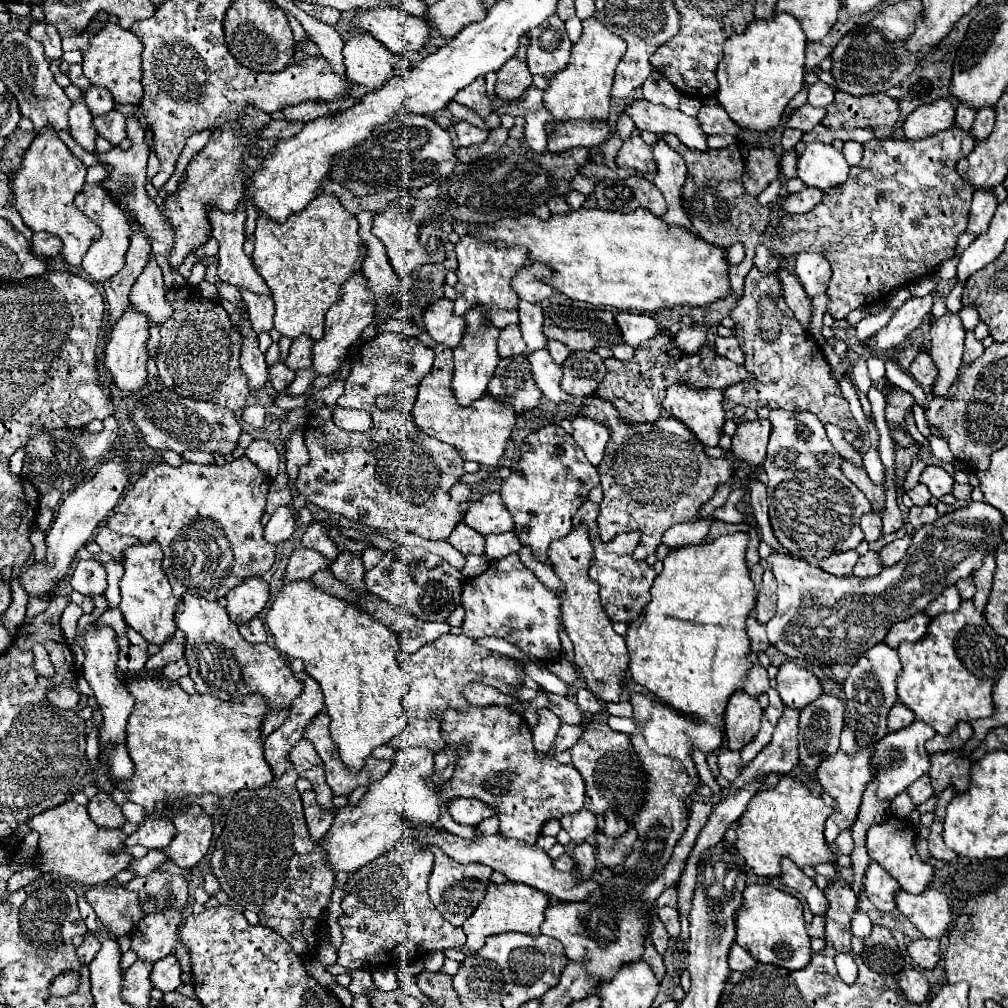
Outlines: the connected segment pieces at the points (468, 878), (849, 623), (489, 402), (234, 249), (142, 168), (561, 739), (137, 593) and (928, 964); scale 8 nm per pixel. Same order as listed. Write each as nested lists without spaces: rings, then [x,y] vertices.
[[[426,846],[428,850],[434,852],[434,870],[432,876],[428,880],[428,894],[434,902],[434,906],[438,908],[438,912],[452,922],[456,928],[462,926],[462,922],[474,912],[474,908],[484,900],[486,896],[486,888],[490,884],[490,876],[492,876],[492,868],[484,866],[484,864],[460,864],[456,860],[452,860],[450,856],[446,856],[438,846]]]
[[[970,502],[958,510],[946,512],[938,516],[936,522],[924,524],[912,536],[912,544],[906,550],[906,556],[894,564],[884,566],[878,576],[858,578],[858,576],[832,576],[818,566],[808,564],[806,560],[792,558],[786,554],[770,554],[768,564],[778,580],[778,612],[766,624],[768,640],[774,648],[784,652],[788,658],[798,664],[814,664],[818,668],[832,668],[834,664],[856,662],[868,648],[876,646],[884,640],[892,624],[908,620],[916,612],[924,610],[938,594],[944,592],[946,586],[954,586],[956,580],[970,576],[976,568],[982,566],[986,554],[996,552],[996,548],[1004,542],[1002,538],[1002,522],[1004,516],[986,502]]]
[[[438,344],[434,348],[435,360],[432,372],[420,382],[418,398],[412,410],[416,426],[460,450],[464,460],[478,462],[480,466],[498,466],[500,456],[504,454],[510,432],[516,426],[516,410],[508,404],[500,404],[494,396],[484,394],[474,400],[470,406],[460,406],[452,392],[452,372],[454,372],[453,350]]]
[[[208,208],[212,236],[220,242],[220,278],[234,286],[246,286],[252,292],[270,292],[252,260],[244,254],[244,220],[246,214],[226,214],[218,208]]]
[[[128,116],[126,128],[128,128],[128,138],[132,140],[132,148],[130,150],[124,152],[124,150],[114,148],[110,152],[98,154],[100,162],[106,162],[106,164],[112,166],[112,172],[106,176],[104,186],[120,202],[124,212],[132,214],[142,224],[142,228],[150,234],[150,238],[152,238],[152,252],[168,254],[172,250],[172,246],[174,246],[176,228],[172,224],[168,224],[168,220],[164,218],[160,208],[154,204],[154,200],[144,190],[144,184],[146,184],[146,162],[148,162],[148,154],[150,154],[150,148],[144,142],[144,128],[142,128],[142,124],[134,116]]]
[[[562,724],[560,730],[558,730],[558,738],[554,742],[554,748],[548,752],[548,756],[552,756],[556,750],[568,750],[576,744],[576,740],[580,738],[584,730],[584,724],[578,724],[578,726],[570,726],[570,724]]]
[[[150,542],[150,544],[138,544],[126,548],[122,554],[122,566],[126,570],[120,580],[120,594],[122,594],[120,610],[124,614],[124,620],[132,628],[136,628],[136,632],[140,632],[148,642],[162,646],[166,638],[172,636],[176,630],[174,614],[176,614],[178,598],[172,594],[172,586],[162,568],[160,544]]]
[[[918,938],[908,946],[910,958],[924,970],[932,970],[940,960],[940,940]]]

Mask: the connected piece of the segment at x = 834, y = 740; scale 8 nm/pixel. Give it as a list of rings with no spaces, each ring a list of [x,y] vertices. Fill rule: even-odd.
[[[822,694],[816,702],[808,704],[800,710],[800,736],[798,736],[798,750],[800,750],[800,764],[806,772],[816,772],[820,760],[830,756],[838,750],[840,744],[840,730],[844,724],[844,702],[834,694]]]

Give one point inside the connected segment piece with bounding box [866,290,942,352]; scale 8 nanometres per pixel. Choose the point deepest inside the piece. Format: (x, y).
(910, 315)

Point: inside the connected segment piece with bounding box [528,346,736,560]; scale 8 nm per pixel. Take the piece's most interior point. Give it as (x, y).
(658, 474)

